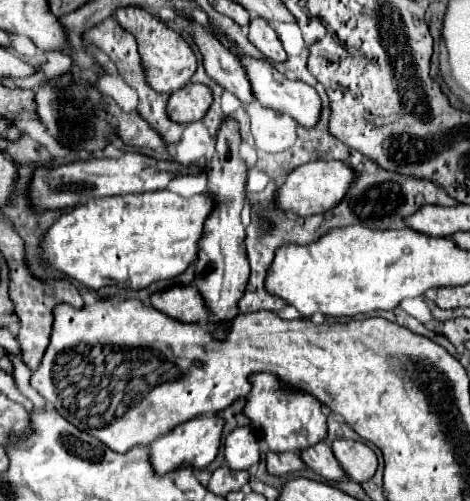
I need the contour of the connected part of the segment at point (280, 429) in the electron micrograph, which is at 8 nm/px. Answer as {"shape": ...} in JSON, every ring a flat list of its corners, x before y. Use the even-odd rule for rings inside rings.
{"shape":[[257,372,251,376,253,392,249,392,243,414,249,418,251,426,263,436,269,444,269,450,281,452,295,452,307,446,313,446,327,436,327,416,321,412,321,402,313,398,313,394,283,384,275,374]]}

